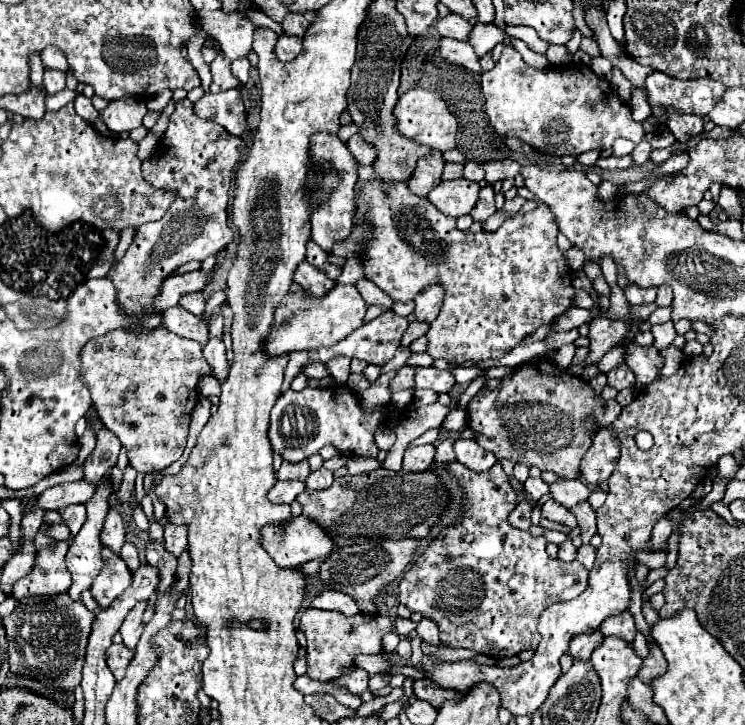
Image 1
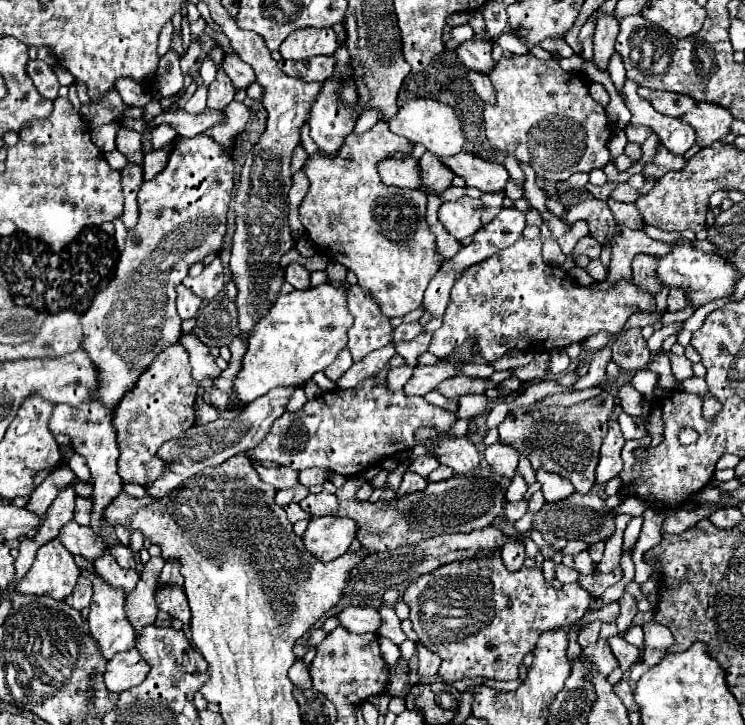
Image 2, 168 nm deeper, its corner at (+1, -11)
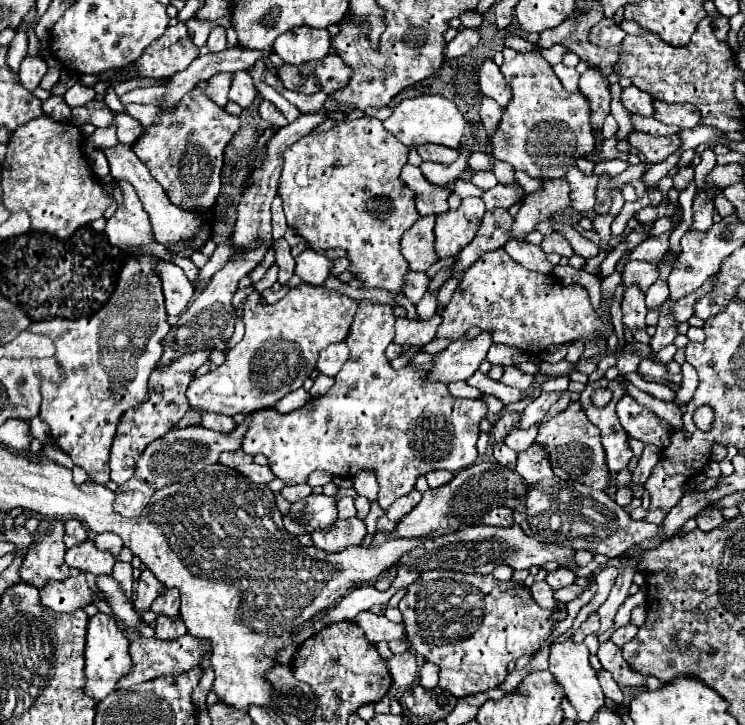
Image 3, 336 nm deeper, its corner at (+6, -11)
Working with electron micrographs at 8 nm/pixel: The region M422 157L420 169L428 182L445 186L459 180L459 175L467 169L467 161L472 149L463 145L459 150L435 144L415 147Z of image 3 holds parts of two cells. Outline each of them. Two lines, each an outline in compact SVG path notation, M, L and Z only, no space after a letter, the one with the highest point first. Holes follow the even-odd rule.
M429 144L428 146L418 146L415 148L419 156L422 157L422 162L436 162L450 165L456 162L456 159L462 157L462 153L459 150L435 144Z
M463 145L459 149L462 153L462 157L456 159L456 162L445 165L436 162L423 162L420 163L420 169L428 182L437 186L445 186L459 180L459 175L467 169L467 161L470 158L472 149Z

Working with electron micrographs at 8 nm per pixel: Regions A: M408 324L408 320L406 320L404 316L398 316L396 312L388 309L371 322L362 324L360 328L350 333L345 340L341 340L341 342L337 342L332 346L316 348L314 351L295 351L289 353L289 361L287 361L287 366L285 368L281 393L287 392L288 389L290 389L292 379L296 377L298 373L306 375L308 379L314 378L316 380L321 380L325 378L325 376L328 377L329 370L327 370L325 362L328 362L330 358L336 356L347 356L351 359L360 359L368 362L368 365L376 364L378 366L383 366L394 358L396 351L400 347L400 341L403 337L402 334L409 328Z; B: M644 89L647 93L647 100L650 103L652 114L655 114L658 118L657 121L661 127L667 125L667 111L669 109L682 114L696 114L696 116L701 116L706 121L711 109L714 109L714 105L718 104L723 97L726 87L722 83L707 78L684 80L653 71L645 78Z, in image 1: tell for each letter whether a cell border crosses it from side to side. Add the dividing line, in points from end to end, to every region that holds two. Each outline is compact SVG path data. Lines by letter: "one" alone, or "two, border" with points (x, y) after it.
A: two, border (324, 363), (319, 360), (312, 361), (307, 363), (300, 370), (301, 372)
B: one

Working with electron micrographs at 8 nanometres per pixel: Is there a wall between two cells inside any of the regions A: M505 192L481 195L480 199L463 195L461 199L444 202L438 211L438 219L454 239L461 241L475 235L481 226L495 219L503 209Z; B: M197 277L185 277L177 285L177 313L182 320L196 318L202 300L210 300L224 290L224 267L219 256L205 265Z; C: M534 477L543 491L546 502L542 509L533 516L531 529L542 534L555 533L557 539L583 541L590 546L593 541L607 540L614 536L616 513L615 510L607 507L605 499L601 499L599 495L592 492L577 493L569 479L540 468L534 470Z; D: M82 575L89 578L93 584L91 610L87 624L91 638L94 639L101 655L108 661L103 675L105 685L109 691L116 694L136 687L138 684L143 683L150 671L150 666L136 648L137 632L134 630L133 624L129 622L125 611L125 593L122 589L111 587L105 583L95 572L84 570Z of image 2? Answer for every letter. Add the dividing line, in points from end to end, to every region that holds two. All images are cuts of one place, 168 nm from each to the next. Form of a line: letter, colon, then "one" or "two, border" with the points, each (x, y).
A: two, border (480, 197), (483, 204), (481, 220), (484, 223)
B: two, border (181, 284), (184, 284), (201, 300)
C: two, border (575, 491), (559, 501), (546, 502)
D: two, border (135, 648), (117, 652), (109, 661)

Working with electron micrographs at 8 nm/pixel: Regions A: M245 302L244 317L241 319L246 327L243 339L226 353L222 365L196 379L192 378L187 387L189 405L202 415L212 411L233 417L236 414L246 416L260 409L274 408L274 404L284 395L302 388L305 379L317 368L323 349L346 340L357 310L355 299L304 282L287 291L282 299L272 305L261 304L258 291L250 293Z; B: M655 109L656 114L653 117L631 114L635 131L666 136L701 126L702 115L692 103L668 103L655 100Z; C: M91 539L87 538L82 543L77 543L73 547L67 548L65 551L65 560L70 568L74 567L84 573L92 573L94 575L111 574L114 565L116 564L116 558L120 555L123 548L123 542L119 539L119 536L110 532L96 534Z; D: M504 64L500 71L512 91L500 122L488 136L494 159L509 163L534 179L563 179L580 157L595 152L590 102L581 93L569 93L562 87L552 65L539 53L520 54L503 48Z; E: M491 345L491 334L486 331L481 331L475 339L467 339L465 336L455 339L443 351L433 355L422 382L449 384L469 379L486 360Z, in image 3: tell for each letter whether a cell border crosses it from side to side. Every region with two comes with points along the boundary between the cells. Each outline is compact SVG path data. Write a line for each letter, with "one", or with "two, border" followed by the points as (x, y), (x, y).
A: one
B: two, border (652, 117), (658, 118), (666, 124), (676, 125), (681, 129)
C: two, border (93, 541), (100, 549), (107, 550), (115, 558)
D: one
E: one

